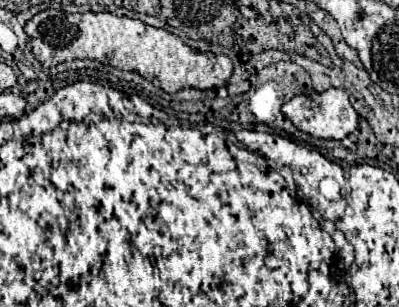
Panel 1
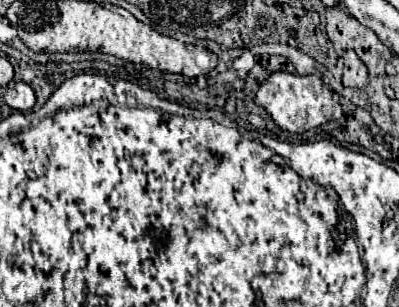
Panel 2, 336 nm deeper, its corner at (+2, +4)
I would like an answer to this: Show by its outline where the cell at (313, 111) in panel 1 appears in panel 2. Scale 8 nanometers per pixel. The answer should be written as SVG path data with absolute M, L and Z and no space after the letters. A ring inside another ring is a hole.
M272 72L264 82L260 82L254 102L272 116L276 126L288 132L306 132L330 120L342 118L342 108L334 98L334 92L322 82L320 76L314 74L298 76L290 72Z

